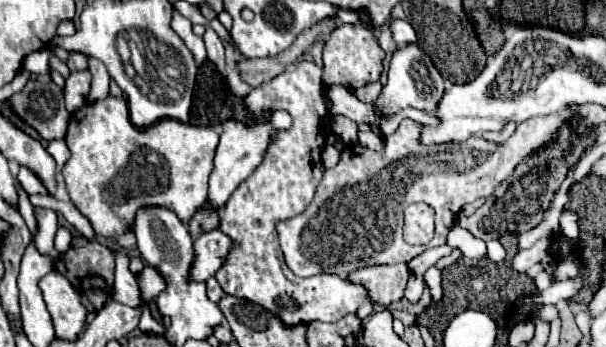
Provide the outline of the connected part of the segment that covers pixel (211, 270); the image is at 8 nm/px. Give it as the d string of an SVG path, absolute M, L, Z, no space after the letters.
M220 229L202 233L200 239L196 239L196 243L194 243L196 263L192 267L192 279L196 279L196 281L210 279L218 271L218 267L222 267L230 245L232 245L232 241Z

